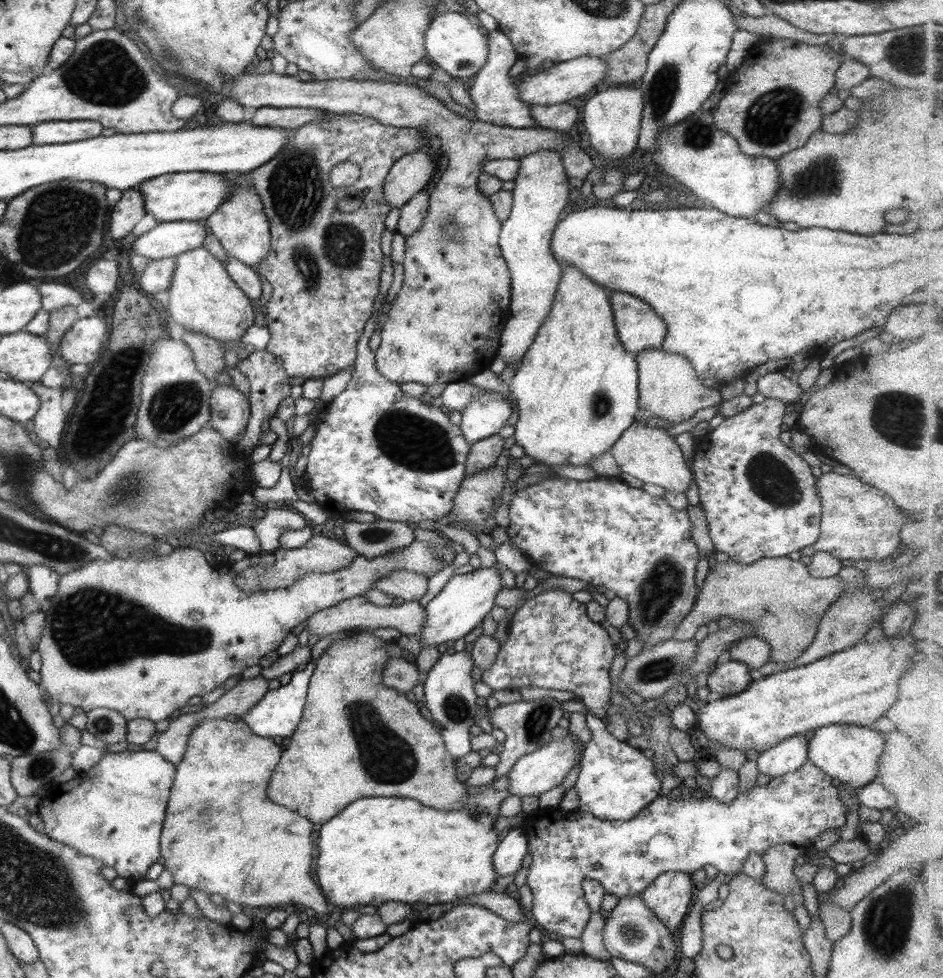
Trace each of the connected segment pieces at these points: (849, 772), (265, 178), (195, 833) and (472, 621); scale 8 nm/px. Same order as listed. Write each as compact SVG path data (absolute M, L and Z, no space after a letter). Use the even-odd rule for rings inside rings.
M830 724L817 728L809 735L808 758L822 772L831 776L838 785L844 784L851 788L853 807L847 814L847 819L841 828L840 841L848 842L856 838L859 825L860 802L857 799L857 790L870 781L876 781L879 758L884 750L885 734L879 733L874 727L854 724Z
M354 114L314 120L310 124L304 124L304 127L293 129L291 137L292 140L272 160L251 172L252 186L260 194L271 232L270 252L256 268L273 288L266 305L266 326L271 339L265 349L281 360L291 378L302 376L305 379L327 379L355 364L359 338L374 308L384 260L381 236L391 211L384 196L386 177L392 165L402 156L422 148L424 139L417 128L396 128L384 125L374 118ZM346 161L360 167L360 178L352 186L336 188L331 183L329 172L338 163ZM363 190L366 192L356 212L338 212L337 202L341 198L359 196Z
M205 718L201 720L189 736L184 758L180 761L180 764L177 764L175 779L171 786L160 840L162 863L163 866L166 866L172 872L176 883L185 884L188 888L195 888L209 895L219 894L224 900L236 902L240 905L246 904L245 907L259 907L270 910L276 908L279 904L294 904L296 902L312 908L316 914L324 916L328 912L327 898L320 892L318 885L314 883L312 876L310 876L310 870L312 870L310 867L312 866L312 846L314 846L310 834L312 834L313 822L308 820L308 817L298 816L296 812L290 812L288 808L276 806L266 796L266 788L268 788L270 776L279 765L281 754L280 745L276 745L274 739L258 738L242 718Z
M494 567L474 569L468 574L458 576L451 574L446 583L442 591L424 608L427 615L424 618L424 627L418 633L421 648L451 644L464 638L490 615L495 606L496 595L503 588L502 576Z

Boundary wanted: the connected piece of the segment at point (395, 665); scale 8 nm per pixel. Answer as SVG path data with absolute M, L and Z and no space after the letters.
M389 657L382 680L387 687L405 693L421 684L424 677L415 663L406 661L405 658Z

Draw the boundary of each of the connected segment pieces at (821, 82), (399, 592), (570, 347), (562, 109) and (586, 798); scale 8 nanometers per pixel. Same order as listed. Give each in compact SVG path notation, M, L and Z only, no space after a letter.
M764 39L750 50L742 68L730 75L725 96L720 99L713 114L716 128L733 136L740 151L747 156L764 156L778 160L787 154L803 148L810 135L821 128L824 115L820 102L835 86L835 75L844 56L826 45L809 45L790 39Z
M404 570L392 571L384 575L374 588L402 600L420 601L428 592L428 577Z
M569 264L561 265L563 273L557 286L557 291L548 316L540 325L538 332L535 334L534 340L522 358L522 364L517 368L514 377L509 383L509 394L516 403L519 418L515 425L514 438L516 444L519 444L525 450L525 456L535 458L537 464L545 464L548 466L564 466L564 464L572 464L572 466L590 465L591 462L600 454L610 451L614 443L624 434L624 431L638 418L639 412L639 372L636 361L636 354L628 352L620 342L618 333L616 332L614 313L609 301L611 292L592 282L585 274L582 274L576 267Z
M570 103L530 106L530 115L540 128L567 132L578 120L578 110Z
M586 714L586 724L592 732L592 739L584 744L581 758L581 771L574 786L580 797L577 810L589 812L597 819L607 821L630 820L640 812L644 806L657 798L661 787L661 780L656 776L653 760L644 756L642 750L628 745L626 741L616 740L607 729L606 722L601 718Z

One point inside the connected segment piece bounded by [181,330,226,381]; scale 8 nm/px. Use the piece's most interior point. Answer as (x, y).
(208, 353)

